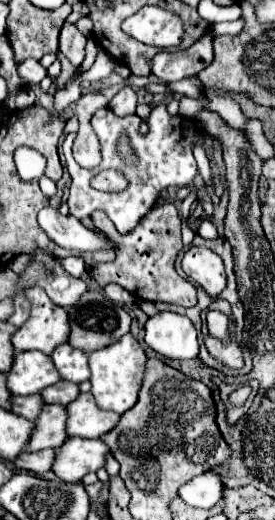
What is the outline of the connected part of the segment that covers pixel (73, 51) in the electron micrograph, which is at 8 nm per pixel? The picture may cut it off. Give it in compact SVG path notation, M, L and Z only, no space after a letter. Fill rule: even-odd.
M65 23L59 35L59 51L73 63L73 65L81 65L85 59L85 43L87 37L73 25L73 23Z

